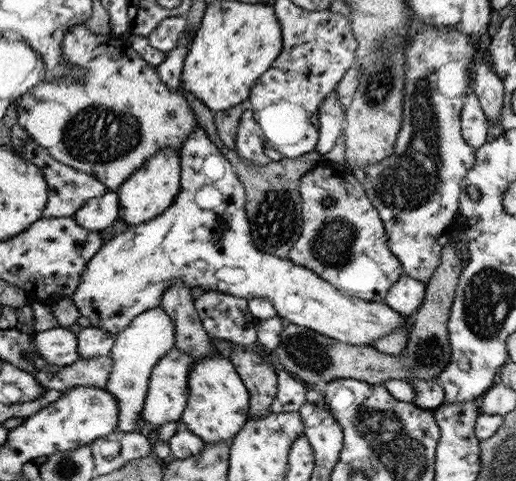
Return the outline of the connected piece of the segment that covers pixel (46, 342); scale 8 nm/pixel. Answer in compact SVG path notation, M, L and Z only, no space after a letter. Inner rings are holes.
M54 327L31 334L33 347L48 364L72 365L81 359L78 335L69 328Z

